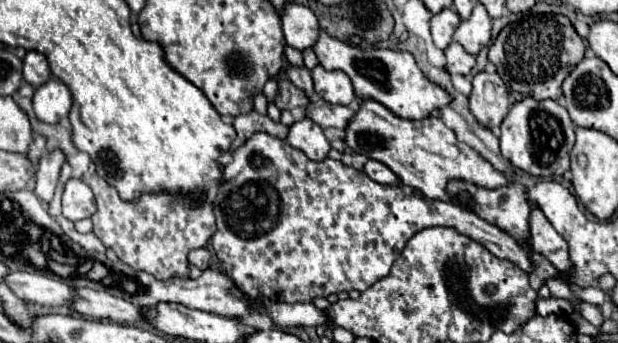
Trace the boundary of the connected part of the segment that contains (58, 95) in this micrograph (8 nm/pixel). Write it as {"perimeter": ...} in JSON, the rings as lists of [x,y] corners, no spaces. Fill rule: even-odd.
{"perimeter":[[[52,77],[34,91],[32,103],[34,113],[42,123],[58,123],[60,119],[68,117],[68,111],[72,107],[72,95],[60,79]]]}

